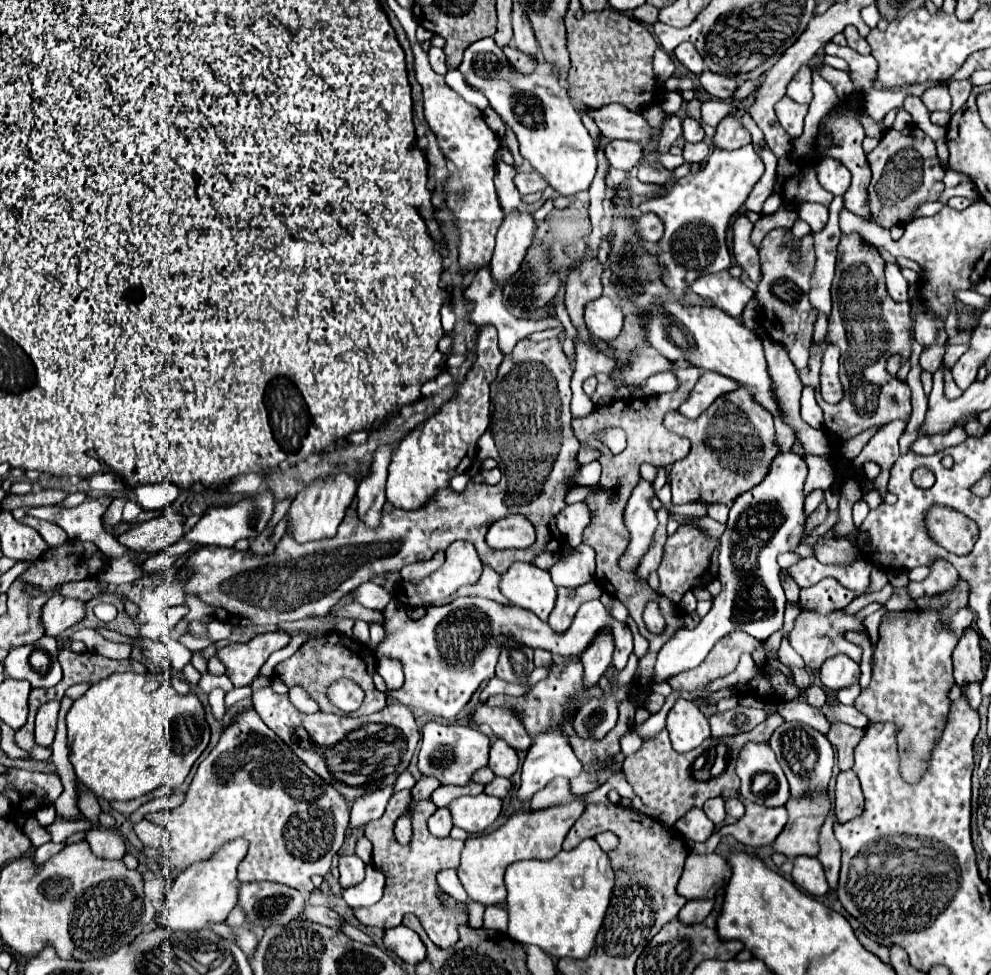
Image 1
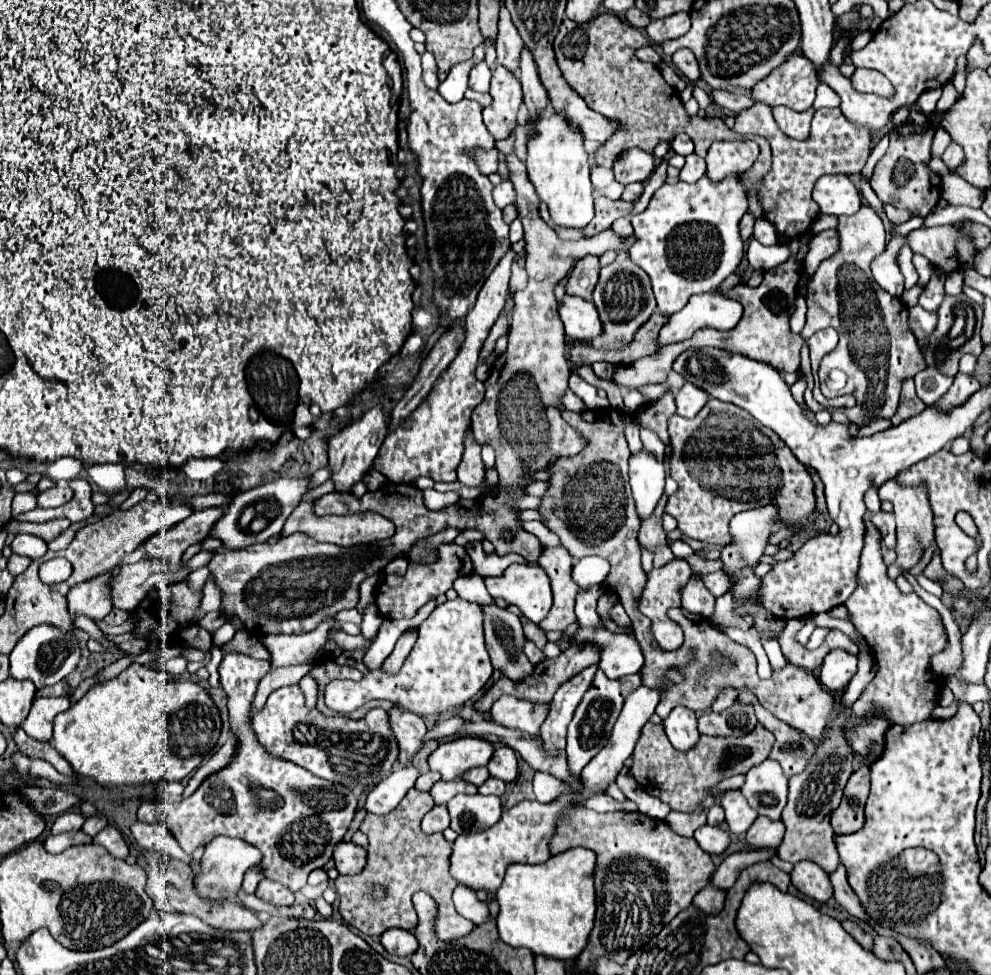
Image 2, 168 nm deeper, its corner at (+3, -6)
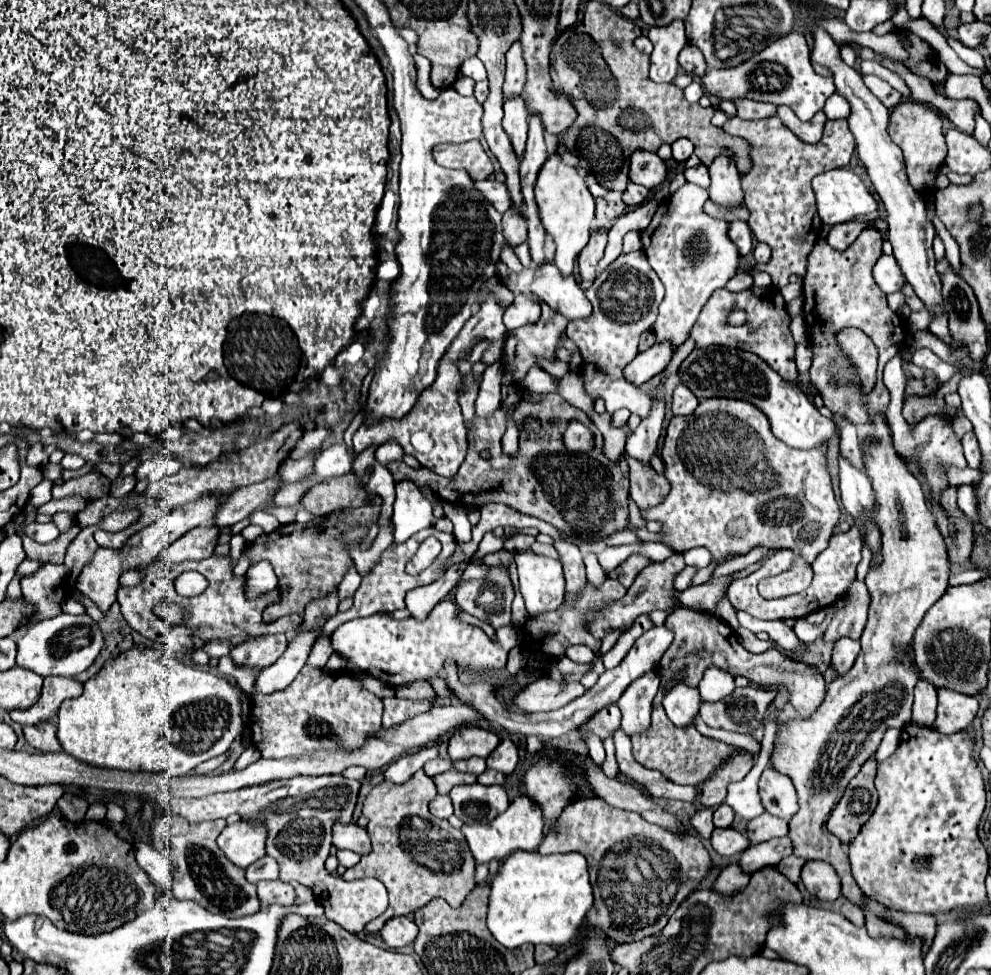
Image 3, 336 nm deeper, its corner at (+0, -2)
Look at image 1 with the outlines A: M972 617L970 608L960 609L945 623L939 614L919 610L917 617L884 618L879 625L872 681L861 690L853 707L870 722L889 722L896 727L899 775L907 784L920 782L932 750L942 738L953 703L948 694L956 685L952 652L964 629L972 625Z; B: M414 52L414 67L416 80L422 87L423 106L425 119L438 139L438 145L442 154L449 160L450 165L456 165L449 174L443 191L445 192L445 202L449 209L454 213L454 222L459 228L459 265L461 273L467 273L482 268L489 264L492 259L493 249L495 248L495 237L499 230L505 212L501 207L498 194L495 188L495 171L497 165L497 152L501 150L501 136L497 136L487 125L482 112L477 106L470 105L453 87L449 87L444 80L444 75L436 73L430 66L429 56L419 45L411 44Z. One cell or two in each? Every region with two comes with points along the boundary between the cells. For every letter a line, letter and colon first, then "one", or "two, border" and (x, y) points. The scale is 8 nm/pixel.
A: one
B: one

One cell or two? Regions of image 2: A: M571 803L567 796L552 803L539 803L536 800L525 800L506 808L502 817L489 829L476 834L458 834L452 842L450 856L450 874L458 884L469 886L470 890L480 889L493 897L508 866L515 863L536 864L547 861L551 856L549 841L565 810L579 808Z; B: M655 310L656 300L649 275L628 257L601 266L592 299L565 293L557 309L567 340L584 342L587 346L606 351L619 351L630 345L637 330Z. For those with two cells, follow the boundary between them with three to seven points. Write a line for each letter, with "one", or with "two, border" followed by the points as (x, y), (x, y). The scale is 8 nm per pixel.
A: one
B: two, border (589, 300), (593, 303), (598, 314), (601, 331), (596, 337), (583, 341)

